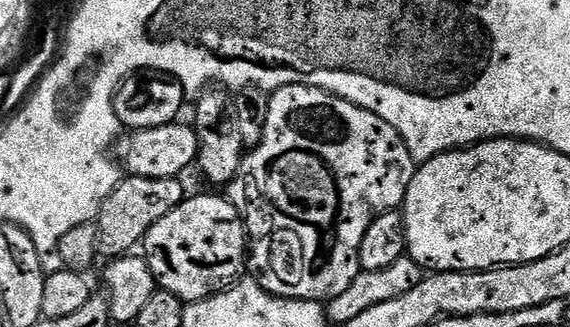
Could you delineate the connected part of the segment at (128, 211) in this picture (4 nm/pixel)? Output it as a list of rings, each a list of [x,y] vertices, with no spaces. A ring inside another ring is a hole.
[[[133,176],[123,177],[117,188],[106,197],[104,204],[100,208],[96,225],[98,228],[98,252],[103,259],[113,260],[129,255],[134,245],[141,243],[146,237],[146,233],[156,224],[156,220],[164,220],[172,208],[176,208],[188,197],[188,190],[182,187],[183,179],[177,178],[135,178]]]

